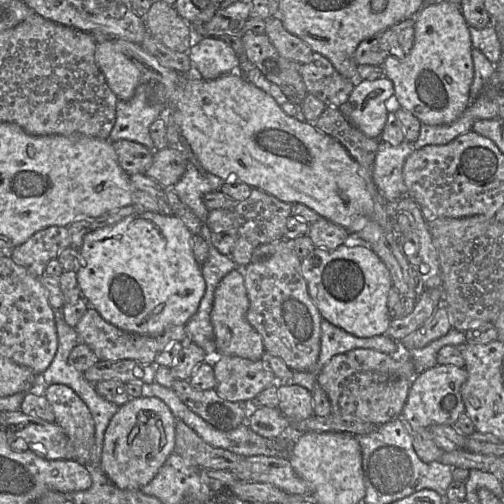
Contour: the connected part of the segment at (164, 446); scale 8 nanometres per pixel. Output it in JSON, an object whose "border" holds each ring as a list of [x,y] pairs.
{"border":[[[125,385],[131,399],[120,406],[105,431],[100,467],[118,488],[140,490],[174,452],[176,418],[162,400],[146,394],[144,385]]]}

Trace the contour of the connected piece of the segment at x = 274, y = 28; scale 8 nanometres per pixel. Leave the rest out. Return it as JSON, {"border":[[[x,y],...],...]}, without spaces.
{"border":[[[278,16],[266,20],[265,34],[282,57],[300,64],[311,60],[313,50],[299,37],[288,32]]]}

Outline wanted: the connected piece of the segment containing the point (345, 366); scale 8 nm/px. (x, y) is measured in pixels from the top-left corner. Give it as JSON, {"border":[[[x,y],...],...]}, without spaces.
{"border":[[[368,348],[334,356],[317,376],[317,384],[329,398],[332,414],[378,425],[399,417],[412,380],[399,374],[399,363],[393,356]]]}

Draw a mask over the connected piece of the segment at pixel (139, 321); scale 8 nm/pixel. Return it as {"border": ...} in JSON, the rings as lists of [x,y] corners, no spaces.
{"border":[[[151,211],[133,213],[112,225],[88,232],[83,238],[79,252],[82,257],[82,266],[76,272],[76,276],[82,297],[86,299],[88,304],[93,307],[104,320],[121,330],[156,337],[170,327],[185,326],[190,318],[197,312],[200,301],[205,294],[206,282],[202,275],[201,266],[197,263],[192,251],[192,234],[183,221],[176,216],[166,216]]]}

